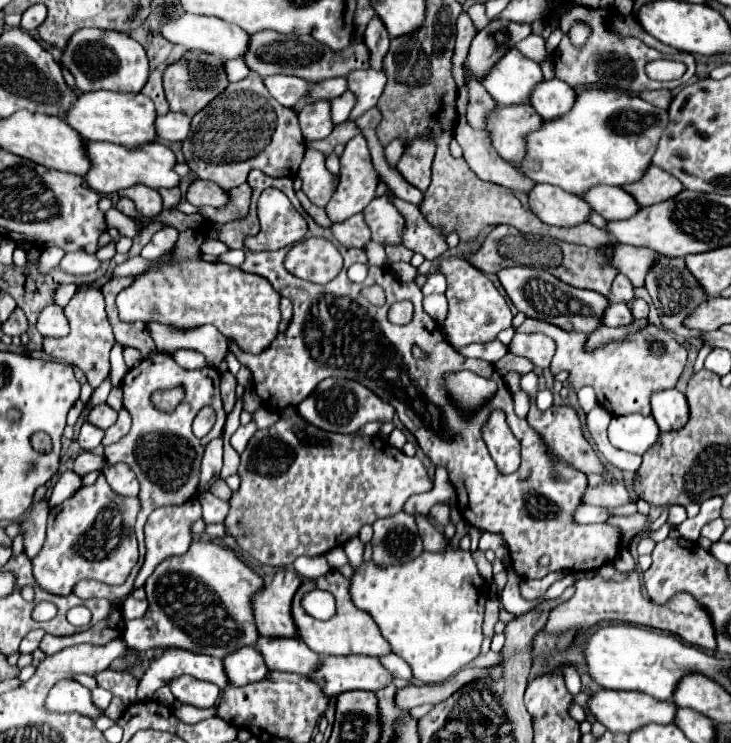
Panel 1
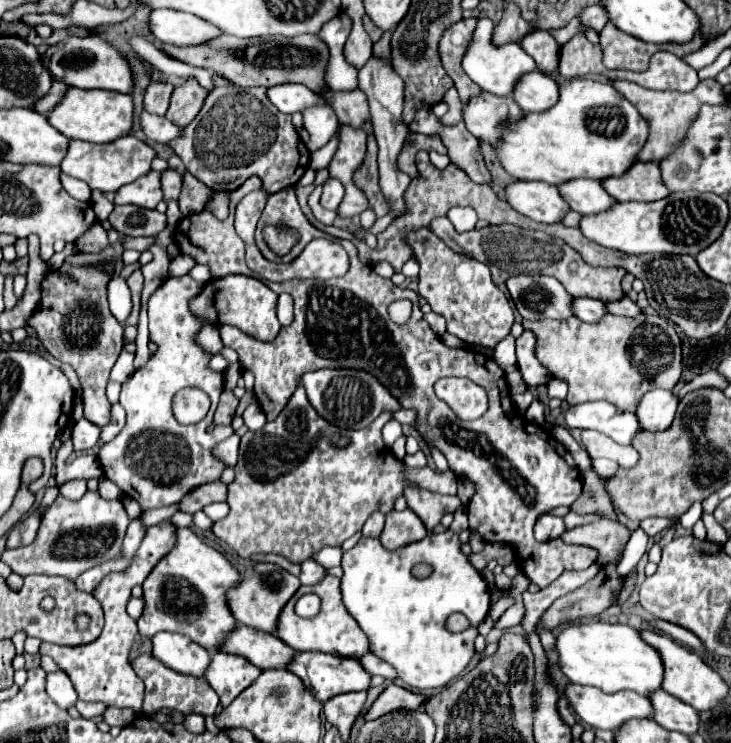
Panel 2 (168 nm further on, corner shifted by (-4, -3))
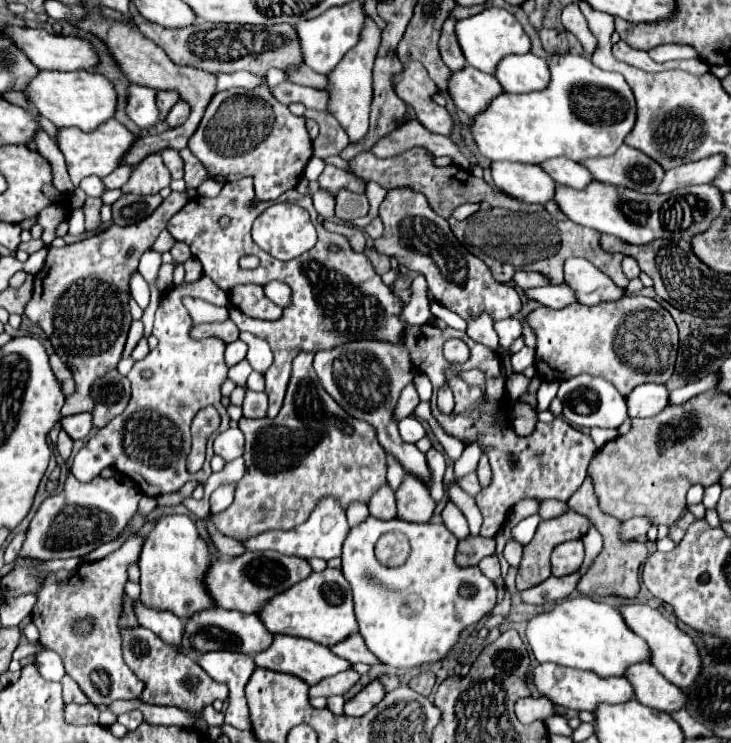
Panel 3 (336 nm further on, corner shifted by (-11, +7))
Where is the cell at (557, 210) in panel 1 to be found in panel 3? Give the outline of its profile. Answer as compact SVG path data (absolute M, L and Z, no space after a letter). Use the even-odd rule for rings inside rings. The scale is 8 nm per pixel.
M495 161L491 163L491 177L499 191L527 203L551 201L555 193L555 181L539 165Z

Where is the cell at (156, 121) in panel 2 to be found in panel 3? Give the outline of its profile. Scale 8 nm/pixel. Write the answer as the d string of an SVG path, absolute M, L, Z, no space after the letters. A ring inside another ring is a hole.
M129 85L127 89L127 117L139 127L151 127L159 123L159 109L155 105L155 89Z

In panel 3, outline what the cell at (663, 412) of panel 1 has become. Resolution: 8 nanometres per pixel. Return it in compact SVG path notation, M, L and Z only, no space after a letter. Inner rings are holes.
M643 383L635 387L627 397L629 417L653 417L667 407L667 389L655 383Z

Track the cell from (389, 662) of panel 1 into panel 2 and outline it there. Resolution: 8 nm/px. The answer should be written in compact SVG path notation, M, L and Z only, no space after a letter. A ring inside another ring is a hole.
M366 653L362 659L360 659L362 667L372 673L372 675L380 675L380 677L386 677L386 679L396 679L396 671L392 671L392 667L388 667L388 663L384 663L382 659L376 659L376 655L372 653Z

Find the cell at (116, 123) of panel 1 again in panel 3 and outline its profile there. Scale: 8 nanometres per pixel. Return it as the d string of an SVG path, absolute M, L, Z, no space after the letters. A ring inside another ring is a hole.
M39 71L25 89L27 101L41 117L47 117L55 127L79 127L91 131L115 115L117 95L103 75L89 71Z

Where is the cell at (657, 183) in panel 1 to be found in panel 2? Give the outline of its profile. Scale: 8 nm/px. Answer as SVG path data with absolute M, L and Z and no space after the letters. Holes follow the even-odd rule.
M638 161L622 177L602 181L604 189L618 201L658 201L670 195L660 177L656 161Z

